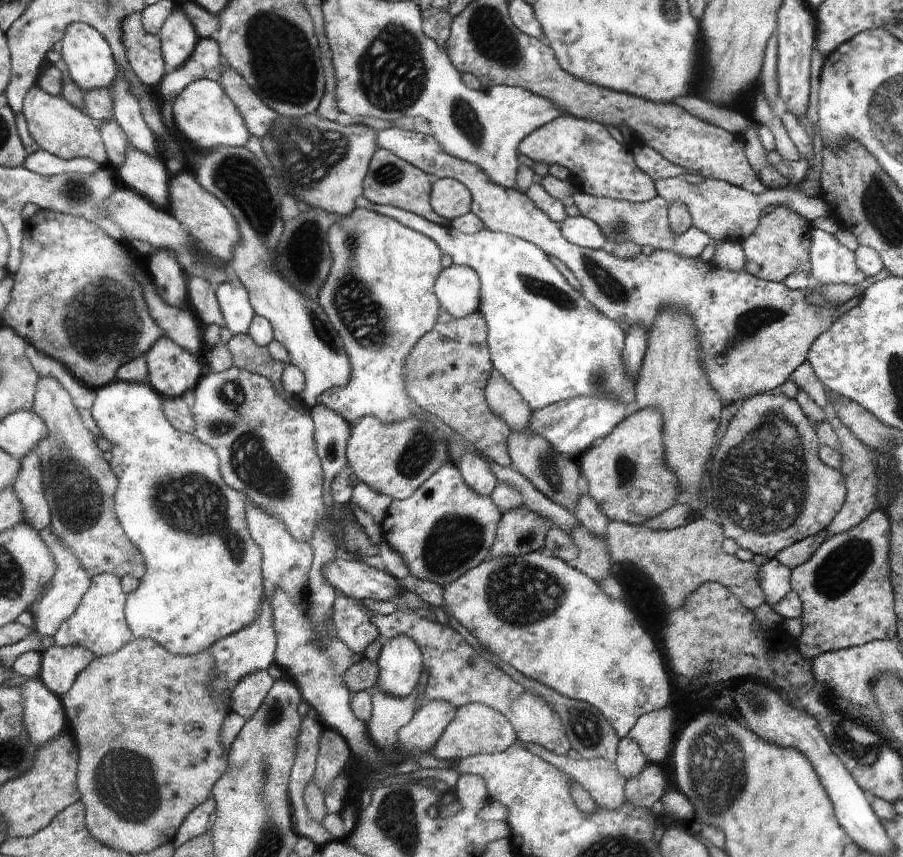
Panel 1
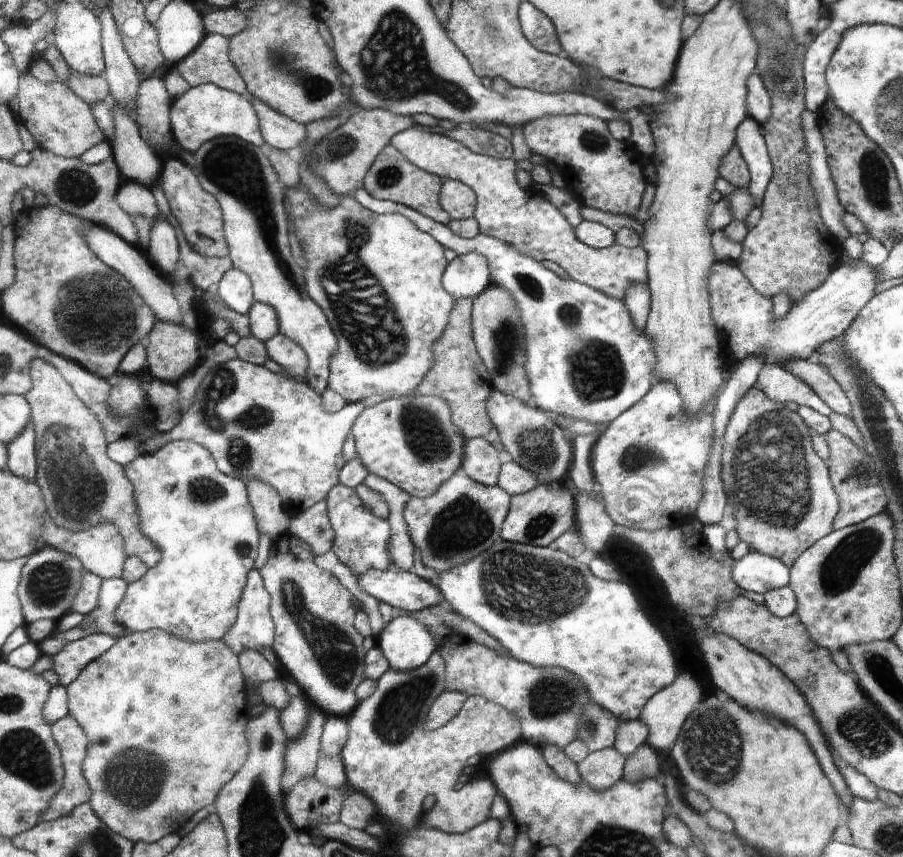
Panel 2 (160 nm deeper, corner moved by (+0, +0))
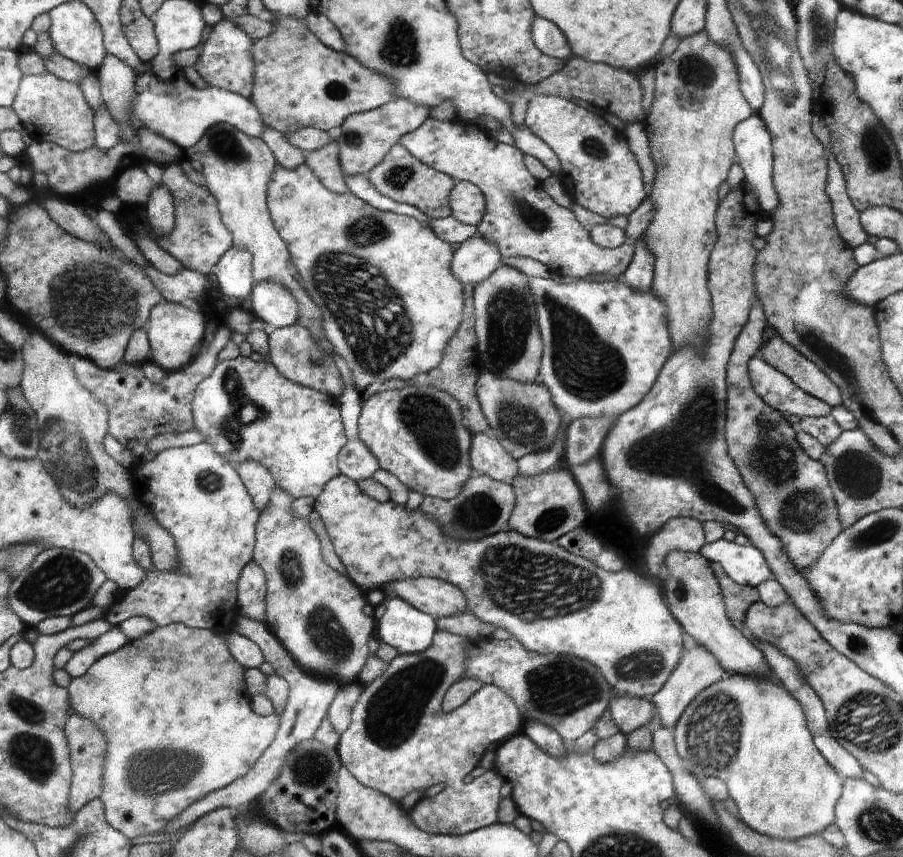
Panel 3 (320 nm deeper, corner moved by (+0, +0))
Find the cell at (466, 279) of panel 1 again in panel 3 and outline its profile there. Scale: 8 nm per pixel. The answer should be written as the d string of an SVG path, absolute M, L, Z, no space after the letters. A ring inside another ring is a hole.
M479 234L472 236L464 243L460 243L455 254L452 268L461 283L470 283L475 287L482 283L502 264L499 246L490 239Z

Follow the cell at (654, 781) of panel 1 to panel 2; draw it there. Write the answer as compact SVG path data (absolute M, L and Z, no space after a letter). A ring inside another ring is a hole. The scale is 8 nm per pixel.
M646 742L627 756L623 776L624 779L632 782L639 781L644 777L656 776L656 773L660 773L660 768L661 760L658 752Z

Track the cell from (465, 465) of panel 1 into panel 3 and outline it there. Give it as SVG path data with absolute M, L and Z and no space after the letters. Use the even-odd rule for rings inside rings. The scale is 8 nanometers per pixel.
M476 433L475 438L472 439L471 461L478 474L491 476L497 481L510 483L518 473L517 460L506 452L506 449L491 433Z

